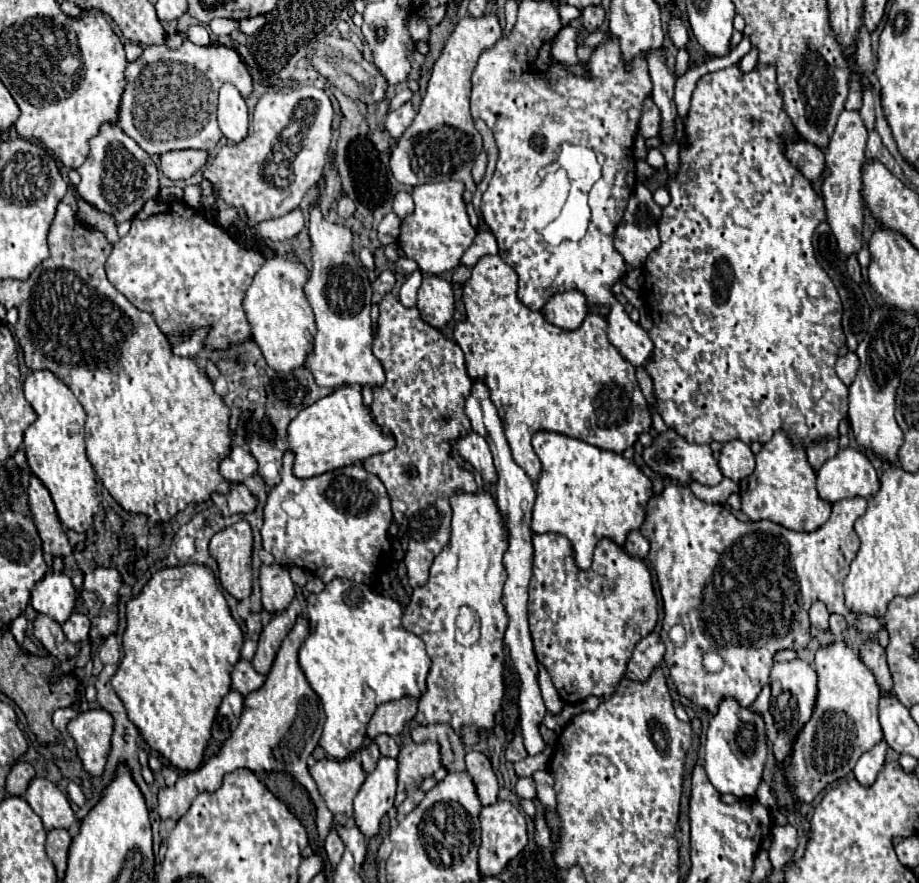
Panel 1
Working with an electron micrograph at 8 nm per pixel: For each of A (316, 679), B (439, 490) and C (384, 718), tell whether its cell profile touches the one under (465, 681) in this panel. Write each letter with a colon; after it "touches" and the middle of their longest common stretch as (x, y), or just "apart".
A: touches (425, 650)
B: touches (449, 533)
C: touches (416, 710)

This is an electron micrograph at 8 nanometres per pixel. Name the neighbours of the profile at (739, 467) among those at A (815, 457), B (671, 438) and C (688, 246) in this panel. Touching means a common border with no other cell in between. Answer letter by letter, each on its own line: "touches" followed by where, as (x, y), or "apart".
A: apart
B: touches (719, 467)
C: touches (739, 440)

